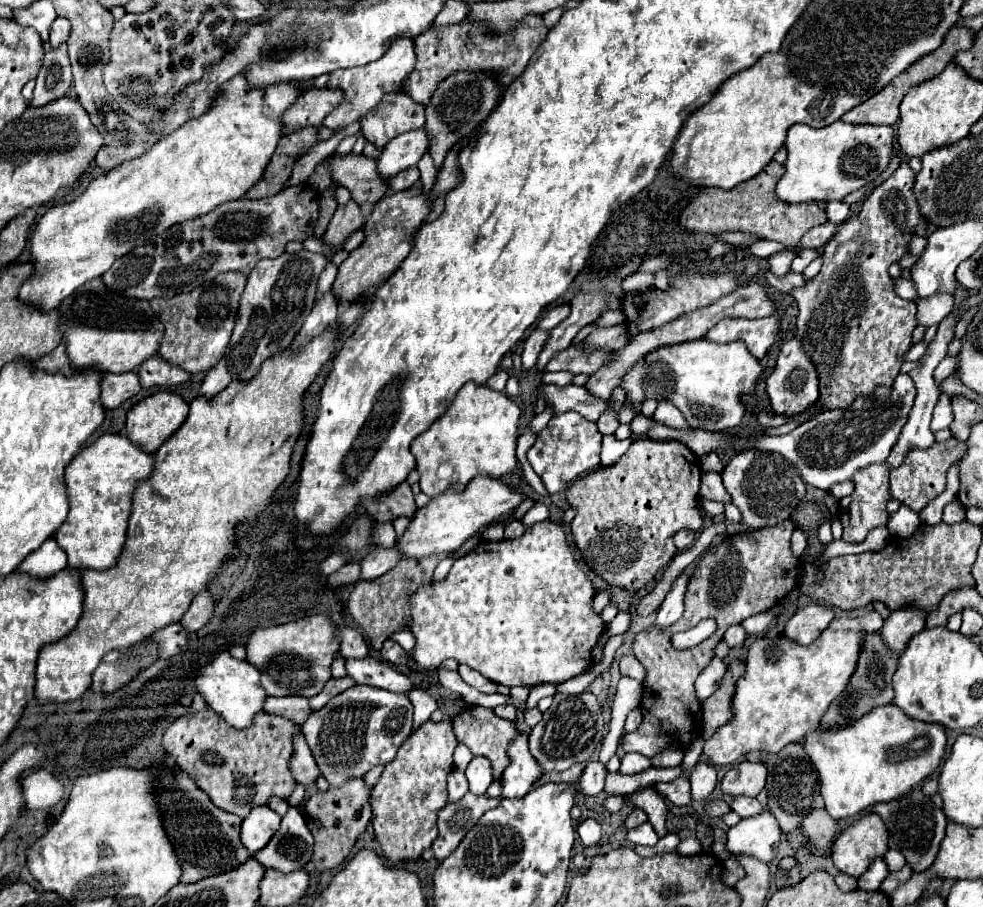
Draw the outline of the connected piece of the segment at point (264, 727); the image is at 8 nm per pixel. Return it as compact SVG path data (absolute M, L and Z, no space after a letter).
M208 708L202 712L194 712L194 714L190 712L190 718L180 716L178 720L174 720L168 726L168 730L164 732L162 740L164 740L166 752L170 756L178 756L180 770L188 772L188 776L198 784L198 788L202 792L206 792L218 808L222 808L230 814L236 814L240 818L246 818L252 808L268 804L268 800L272 798L272 790L274 790L274 796L278 796L282 800L288 800L290 794L294 792L296 780L288 768L288 762L292 758L294 736L298 732L300 732L300 726L294 724L292 720L274 716L274 714L266 714L266 712L260 712L254 718L254 724L250 728L238 730L238 728L226 724L222 720L222 716L218 716L214 710Z

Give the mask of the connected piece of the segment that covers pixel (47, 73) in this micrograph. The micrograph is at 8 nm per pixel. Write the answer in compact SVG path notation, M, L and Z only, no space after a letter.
M62 44L60 48L46 52L46 56L44 56L44 64L36 78L32 106L38 108L52 100L58 100L64 94L68 94L70 88L72 88L70 60L68 60L66 44Z

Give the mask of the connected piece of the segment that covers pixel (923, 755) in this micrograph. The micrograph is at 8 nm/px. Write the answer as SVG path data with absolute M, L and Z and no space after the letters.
M894 704L874 708L856 724L806 736L804 748L818 768L820 792L826 810L836 820L854 818L872 804L894 800L930 776L946 752L946 734L940 724L910 720Z

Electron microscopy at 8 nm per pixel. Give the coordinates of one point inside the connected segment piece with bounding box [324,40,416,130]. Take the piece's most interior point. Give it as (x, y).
(364, 86)

